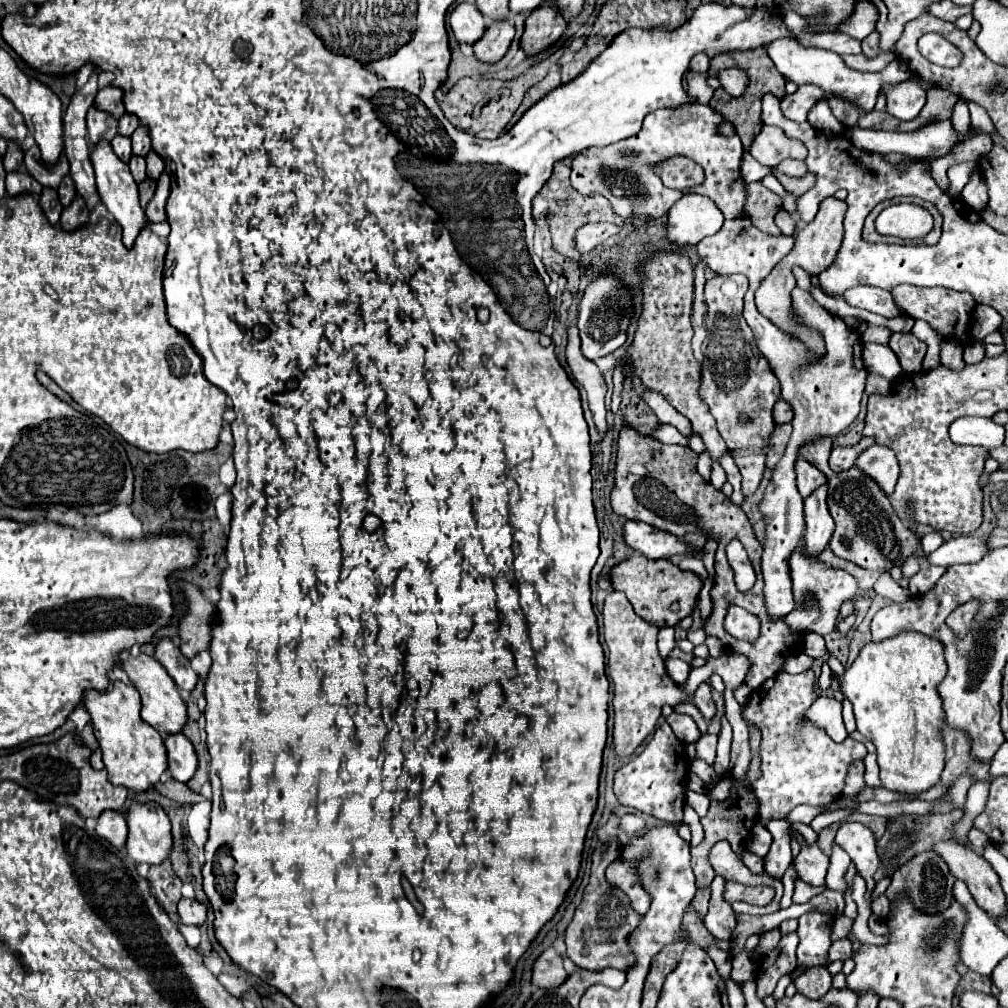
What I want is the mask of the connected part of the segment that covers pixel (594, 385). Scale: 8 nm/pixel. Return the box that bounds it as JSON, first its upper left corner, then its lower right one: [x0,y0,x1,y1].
[567,321,607,435]

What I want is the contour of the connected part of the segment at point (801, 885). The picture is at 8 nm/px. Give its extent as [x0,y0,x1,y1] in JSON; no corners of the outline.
[792,877,827,904]

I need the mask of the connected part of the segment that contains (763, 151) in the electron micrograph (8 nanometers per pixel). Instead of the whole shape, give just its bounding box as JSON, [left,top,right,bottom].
[749,125,807,165]

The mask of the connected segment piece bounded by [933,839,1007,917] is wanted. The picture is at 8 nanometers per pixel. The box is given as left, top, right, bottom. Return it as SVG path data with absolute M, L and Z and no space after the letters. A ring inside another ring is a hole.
M941 841L933 847L949 865L951 873L965 881L975 903L991 917L1003 917L1007 911L1007 897L999 885L999 877L993 867L973 849L955 841Z

